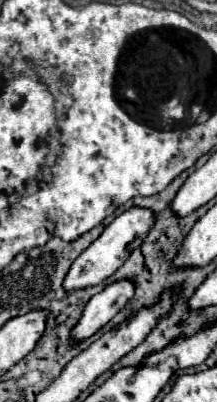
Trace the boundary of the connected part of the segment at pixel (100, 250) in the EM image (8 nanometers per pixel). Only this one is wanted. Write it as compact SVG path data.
M133 207L125 213L121 213L119 217L115 217L115 221L111 225L105 227L105 231L101 233L101 237L97 241L93 241L71 265L69 273L63 279L63 289L65 291L75 291L75 289L85 289L85 287L93 287L99 285L101 281L105 281L107 277L111 277L131 255L131 249L139 247L143 237L147 235L147 231L153 225L153 213L149 209L139 209Z

